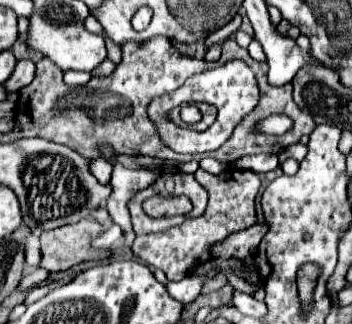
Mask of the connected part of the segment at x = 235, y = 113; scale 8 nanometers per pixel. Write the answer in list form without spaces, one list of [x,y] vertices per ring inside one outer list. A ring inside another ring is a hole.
[[[241,62],[241,72],[237,68],[223,66],[223,68],[209,70],[207,74],[191,76],[179,90],[153,98],[151,104],[147,106],[147,114],[159,126],[163,142],[167,142],[167,146],[171,146],[173,150],[179,150],[179,152],[207,152],[207,150],[217,150],[231,136],[235,124],[243,118],[243,114],[249,114],[257,106],[257,102],[259,102],[259,88],[257,88],[255,76],[251,74],[251,68]],[[187,100],[213,104],[219,110],[215,124],[211,128],[207,128],[205,132],[191,132],[191,130],[179,128],[173,122],[169,122],[167,112],[175,106],[185,104]]]

